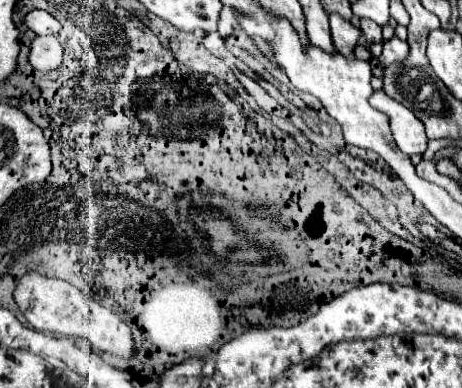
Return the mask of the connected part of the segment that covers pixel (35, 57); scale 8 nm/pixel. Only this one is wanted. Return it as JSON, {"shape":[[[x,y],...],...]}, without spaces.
{"shape":[[[37,36],[31,42],[29,64],[35,70],[55,70],[61,64],[63,48],[55,36]]]}

